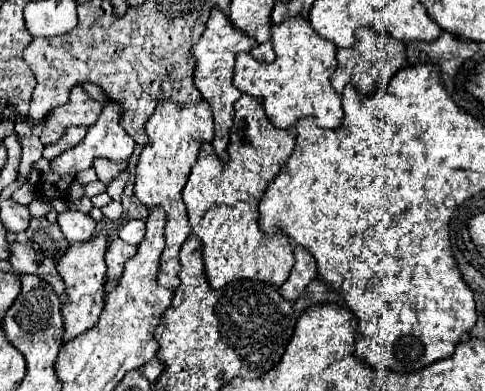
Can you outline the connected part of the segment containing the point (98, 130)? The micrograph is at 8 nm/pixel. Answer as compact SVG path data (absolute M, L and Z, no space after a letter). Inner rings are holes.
M110 100L104 108L102 108L102 114L98 118L98 122L94 126L88 128L86 136L82 138L82 142L70 150L66 150L62 156L54 158L52 160L52 169L48 173L43 173L40 180L39 191L42 195L48 196L48 198L66 198L66 190L74 178L74 174L82 168L90 168L92 166L92 160L94 158L108 158L112 162L128 162L132 152L134 152L134 146L136 142L124 132L124 128L120 126L120 104Z

